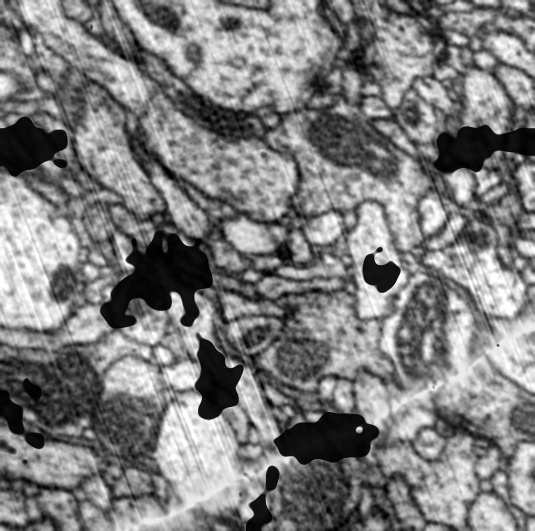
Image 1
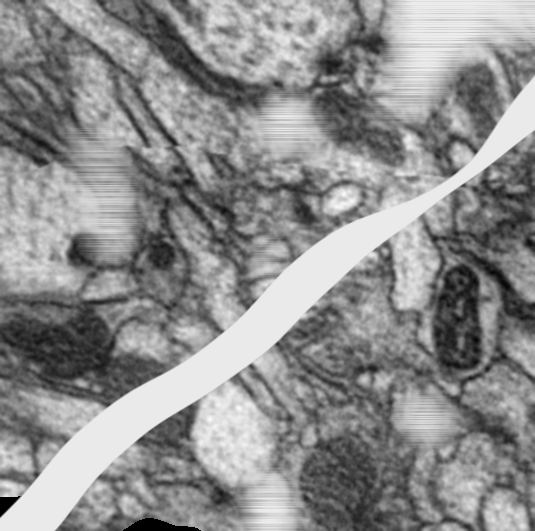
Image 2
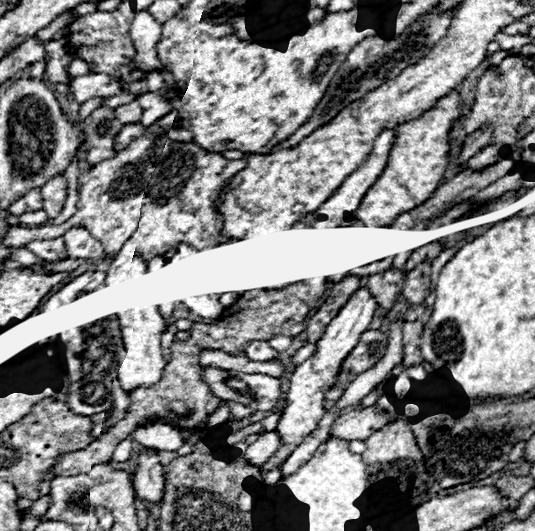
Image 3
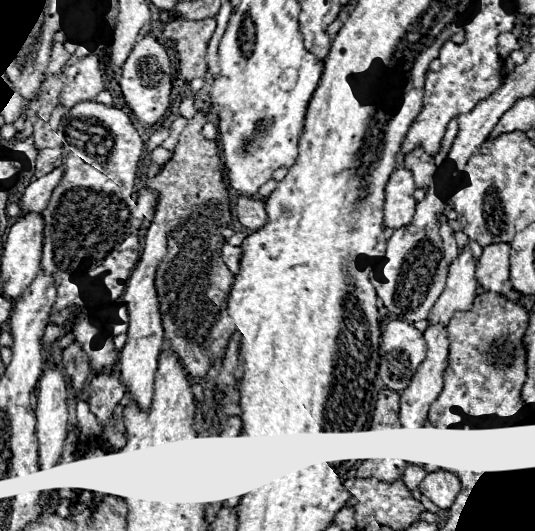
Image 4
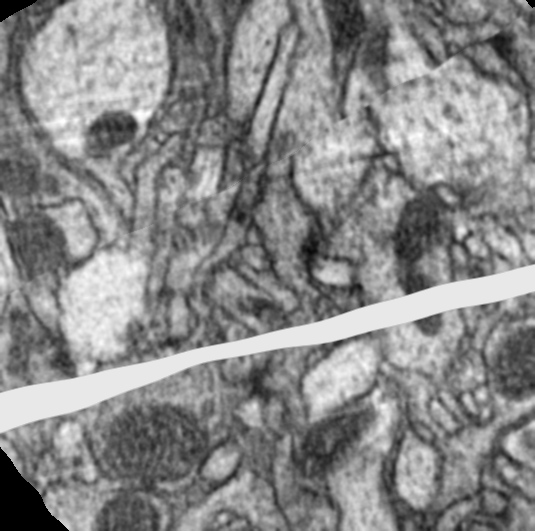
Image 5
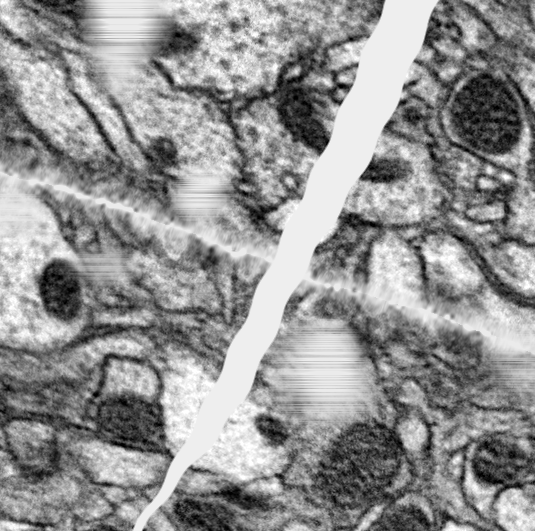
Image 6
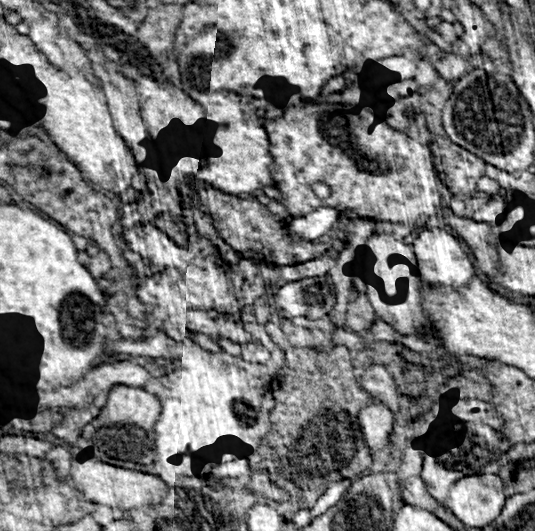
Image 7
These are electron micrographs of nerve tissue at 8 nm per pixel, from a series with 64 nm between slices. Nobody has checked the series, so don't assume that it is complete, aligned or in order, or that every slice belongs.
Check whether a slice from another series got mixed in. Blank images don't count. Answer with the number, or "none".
4

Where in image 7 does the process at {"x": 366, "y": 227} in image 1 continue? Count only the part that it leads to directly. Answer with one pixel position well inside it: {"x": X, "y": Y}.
{"x": 391, "y": 274}

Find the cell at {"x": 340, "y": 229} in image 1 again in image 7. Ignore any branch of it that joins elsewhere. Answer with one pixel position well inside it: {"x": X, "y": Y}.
{"x": 314, "y": 227}

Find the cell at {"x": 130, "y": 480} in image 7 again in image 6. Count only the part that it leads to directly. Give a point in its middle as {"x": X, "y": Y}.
{"x": 109, "y": 464}

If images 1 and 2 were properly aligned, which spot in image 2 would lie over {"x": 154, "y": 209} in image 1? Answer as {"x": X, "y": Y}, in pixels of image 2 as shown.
{"x": 178, "y": 177}

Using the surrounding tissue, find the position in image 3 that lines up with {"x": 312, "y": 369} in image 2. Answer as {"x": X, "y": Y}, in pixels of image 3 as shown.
{"x": 245, "y": 432}

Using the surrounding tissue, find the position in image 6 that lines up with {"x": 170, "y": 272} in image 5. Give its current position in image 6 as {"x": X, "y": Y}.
{"x": 212, "y": 348}

